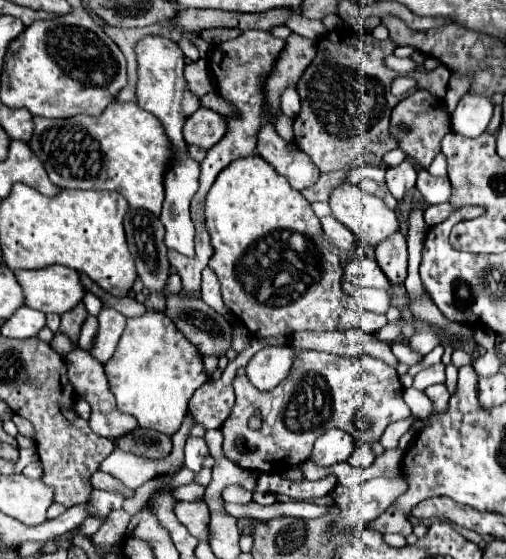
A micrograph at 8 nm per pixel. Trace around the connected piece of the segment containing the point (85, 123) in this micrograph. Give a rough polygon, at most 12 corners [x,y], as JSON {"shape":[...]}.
{"shape":[[136,103],[34,117],[62,189],[118,191],[160,215],[176,155]]}

